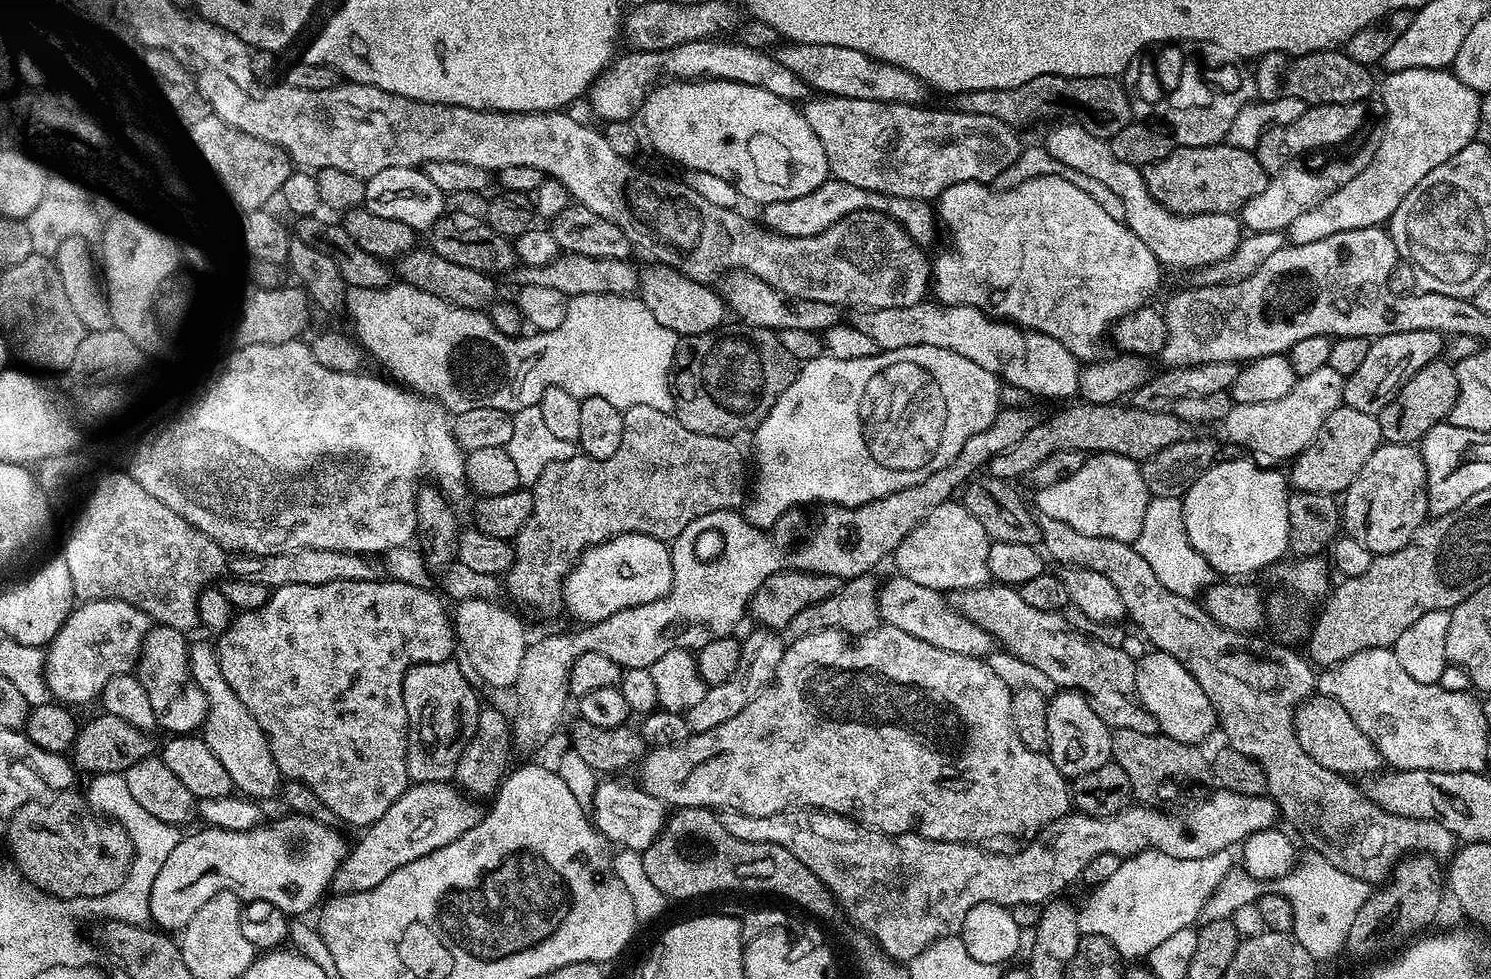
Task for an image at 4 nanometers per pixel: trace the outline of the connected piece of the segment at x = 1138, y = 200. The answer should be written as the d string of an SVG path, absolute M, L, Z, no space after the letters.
M1056 122L1049 128L1052 129L1045 134L1042 147L1059 162L1061 169L1077 171L1112 190L1125 206L1123 222L1130 231L1138 234L1138 238L1142 238L1142 242L1146 242L1146 246L1150 246L1154 258L1158 258L1165 269L1177 268L1180 272L1188 272L1191 268L1199 270L1232 257L1242 239L1242 225L1233 213L1175 216L1153 198L1141 169L1130 162L1122 162L1122 158L1114 158L1109 141L1071 122Z

